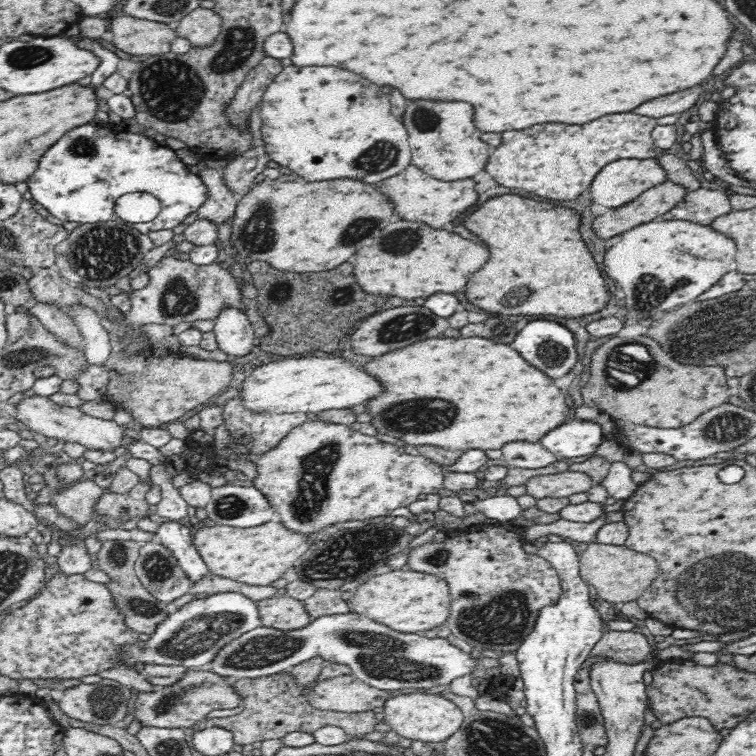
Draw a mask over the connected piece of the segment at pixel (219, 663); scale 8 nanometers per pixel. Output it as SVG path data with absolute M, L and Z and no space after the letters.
M348 611L342 614L322 615L298 630L278 630L264 626L255 628L242 634L240 638L232 640L230 644L226 644L210 664L206 664L200 669L209 670L224 677L232 674L234 678L256 678L282 673L287 668L310 660L310 658L321 658L334 664L343 664L360 680L376 688L395 693L400 690L422 690L450 684L458 676L464 676L464 674L468 676L470 670L474 668L474 664L478 668L482 668L478 658L470 657L469 649L458 645L451 638L430 639L422 637L418 633L398 632L388 626L378 624L365 614Z

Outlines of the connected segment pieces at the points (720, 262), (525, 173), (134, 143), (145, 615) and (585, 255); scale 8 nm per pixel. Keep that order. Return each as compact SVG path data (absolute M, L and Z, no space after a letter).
M652 220L620 234L618 242L606 251L604 266L606 274L616 282L622 292L626 318L623 326L632 326L648 319L659 320L665 313L694 302L700 294L715 286L726 272L736 268L737 247L732 239L710 226L682 220Z
M632 112L624 114L610 114L606 118L598 118L590 124L538 124L526 130L510 130L502 132L502 144L491 151L484 173L496 180L500 186L516 188L516 190L530 190L536 196L550 198L550 200L574 200L584 190L590 188L595 176L610 162L622 158L657 159L658 155L652 138L652 130L656 126L656 118L638 116Z
M86 123L72 128L68 134L61 136L40 157L37 169L27 178L27 186L32 201L41 204L52 216L63 220L63 222L78 222L86 224L93 222L108 222L120 219L114 210L114 202L130 192L147 192L158 198L161 210L158 216L150 222L134 223L142 233L153 230L171 229L180 224L188 214L196 212L200 205L206 200L207 188L196 170L186 166L171 149L158 146L154 139L148 140L141 134L132 133L126 138L126 144L122 142L116 152L104 152L104 150L116 150L116 142L104 136L104 128L98 128L96 124Z
M101 540L94 555L94 568L108 576L103 585L110 591L115 609L123 616L124 624L134 633L152 634L156 625L166 618L166 602L154 598L138 580L135 562L139 557L140 543L132 540Z
M511 193L494 195L486 198L474 212L466 216L462 226L470 230L484 247L490 250L490 260L474 272L466 286L466 300L478 309L498 312L504 316L562 316L562 318L578 318L586 314L594 314L603 310L611 299L607 286L594 262L592 254L586 250L584 242L578 234L580 216L576 211L560 207L556 204L540 202Z

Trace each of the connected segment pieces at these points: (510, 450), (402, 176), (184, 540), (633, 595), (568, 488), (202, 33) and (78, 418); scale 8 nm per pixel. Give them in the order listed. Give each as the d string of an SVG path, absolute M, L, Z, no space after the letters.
M514 442L502 446L503 460L511 467L532 469L542 468L560 460L538 442Z
M412 164L376 186L378 186L378 192L382 188L386 188L386 192L382 190L382 193L385 193L387 200L393 204L393 214L396 218L406 220L406 222L424 222L426 226L436 228L436 230L448 222L452 222L464 210L468 210L478 198L472 178L444 182L422 172L422 169Z
M168 522L161 524L157 531L160 536L160 542L177 558L182 572L190 579L194 585L204 576L208 576L209 568L201 559L199 552L196 550L192 537L194 530L189 523Z
M590 542L586 550L579 555L580 576L590 588L596 590L599 599L605 602L625 603L630 600L639 600L648 586L656 580L658 561L647 554L629 549L625 544L614 546Z
M564 471L556 474L543 474L528 477L523 482L526 493L536 500L542 498L566 498L578 492L587 492L594 482L587 474Z
M196 7L174 25L177 37L186 38L192 46L209 45L218 38L221 18L212 9Z
M40 395L22 401L17 408L16 418L21 427L25 427L34 433L40 433L46 438L78 443L88 450L109 451L114 451L116 448L124 446L124 442L127 441L124 428L116 422L88 416L88 414L84 414L76 407L56 405Z

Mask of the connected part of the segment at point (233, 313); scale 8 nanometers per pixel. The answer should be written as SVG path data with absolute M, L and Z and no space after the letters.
M225 309L215 322L213 332L224 354L239 358L252 352L255 335L248 316L236 309Z

